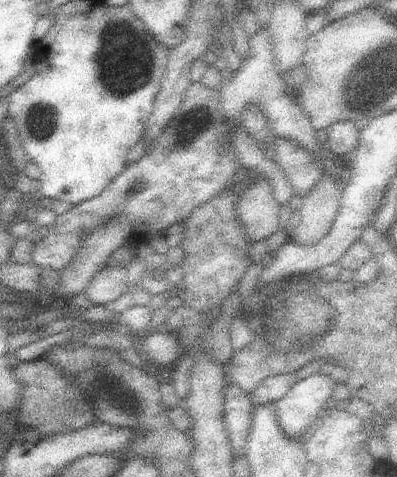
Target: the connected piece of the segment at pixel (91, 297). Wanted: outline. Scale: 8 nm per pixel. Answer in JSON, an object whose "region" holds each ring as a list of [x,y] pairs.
{"region":[[[106,265],[97,272],[83,293],[91,304],[108,307],[127,292],[125,274],[125,266]]]}

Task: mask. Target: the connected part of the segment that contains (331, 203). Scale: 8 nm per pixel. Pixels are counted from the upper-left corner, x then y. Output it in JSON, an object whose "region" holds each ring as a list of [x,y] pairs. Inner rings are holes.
{"region":[[[322,174],[319,182],[305,194],[301,208],[291,223],[289,239],[301,246],[317,244],[331,228],[340,207],[343,186]]]}

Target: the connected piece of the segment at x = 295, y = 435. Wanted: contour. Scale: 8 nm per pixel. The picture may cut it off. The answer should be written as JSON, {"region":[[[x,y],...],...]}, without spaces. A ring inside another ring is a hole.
{"region":[[[315,374],[298,379],[283,398],[273,403],[277,422],[291,442],[303,444],[311,431],[311,422],[317,422],[326,403],[332,398],[331,392],[336,385],[325,374]],[[307,428],[307,430],[305,430]]]}

